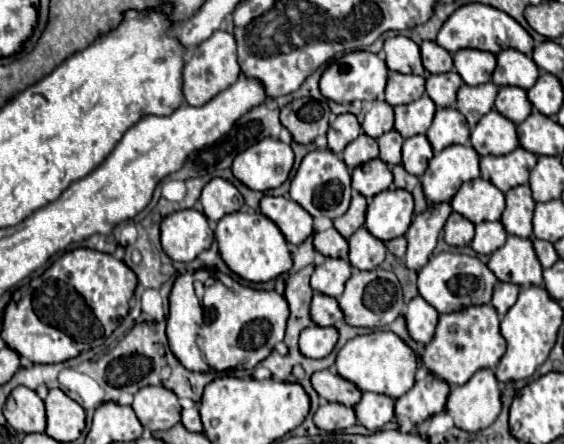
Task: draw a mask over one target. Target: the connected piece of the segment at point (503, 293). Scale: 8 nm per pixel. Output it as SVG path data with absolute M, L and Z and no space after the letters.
M496 282L496 286L494 286L494 296L492 296L492 302L490 302L490 304L496 308L496 312L498 312L500 318L514 306L514 302L516 302L516 298L518 298L518 292L520 292L520 288L518 288L516 284Z

